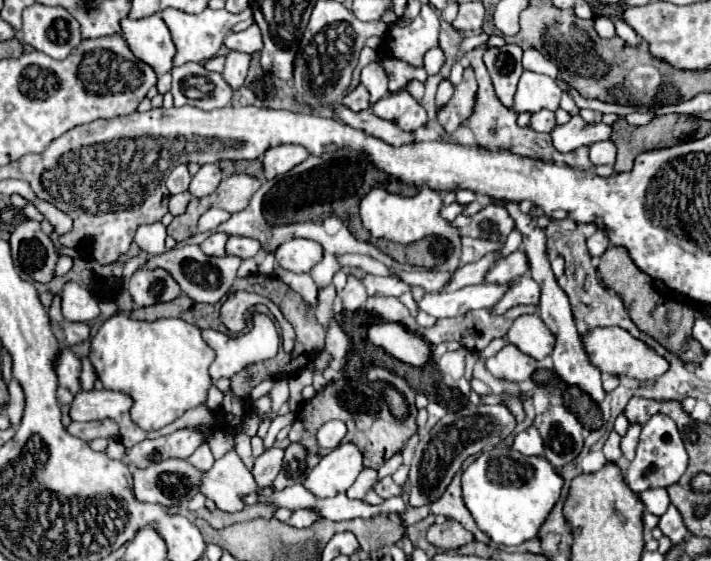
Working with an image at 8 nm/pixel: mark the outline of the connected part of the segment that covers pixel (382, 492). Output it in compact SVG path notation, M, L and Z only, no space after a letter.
M386 476L386 478L382 478L382 480L378 480L378 482L374 484L374 492L376 492L378 496L382 496L382 498L404 496L404 488L406 488L406 486L398 486L390 476Z

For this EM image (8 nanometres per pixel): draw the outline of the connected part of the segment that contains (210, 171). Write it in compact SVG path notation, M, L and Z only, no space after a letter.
M204 164L198 170L198 174L192 176L192 182L190 182L188 190L194 198L204 198L204 196L210 196L222 180L224 180L224 174L218 168L218 164Z

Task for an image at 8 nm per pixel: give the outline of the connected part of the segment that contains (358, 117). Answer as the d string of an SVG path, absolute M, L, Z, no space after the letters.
M340 104L332 106L334 112L340 116L340 120L352 128L364 130L368 136L380 138L386 144L394 144L394 146L402 146L402 144L414 144L416 136L414 132L402 132L396 124L390 124L388 120L382 120L378 116L374 116L370 110L364 112L352 112Z

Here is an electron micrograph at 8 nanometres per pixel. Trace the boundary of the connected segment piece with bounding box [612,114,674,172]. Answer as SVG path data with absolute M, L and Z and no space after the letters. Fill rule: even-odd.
M670 114L656 116L644 126L632 126L624 118L618 118L612 124L612 142L618 146L618 158L614 172L624 172L630 168L630 162L648 150L670 148ZM620 124L622 124L622 154L620 154Z

